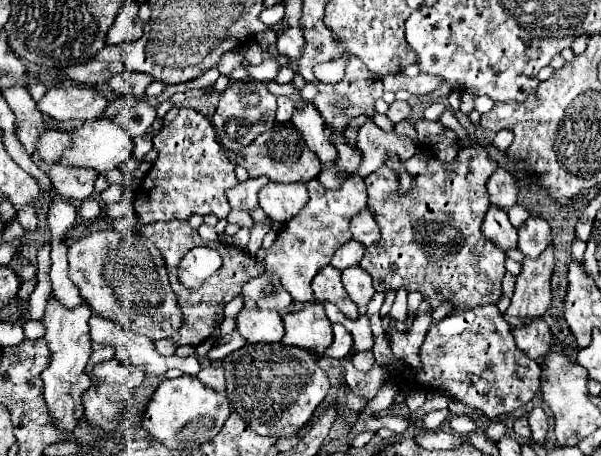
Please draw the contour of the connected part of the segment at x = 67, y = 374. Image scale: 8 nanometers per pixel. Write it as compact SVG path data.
M49 296L45 306L45 316L41 318L41 324L45 326L45 340L51 350L51 364L41 372L41 378L45 382L43 396L51 416L57 420L57 426L65 430L73 430L79 418L83 416L81 396L91 386L91 378L85 374L91 356L91 336L89 336L91 314L93 312L85 300L75 308L67 308L55 296Z

